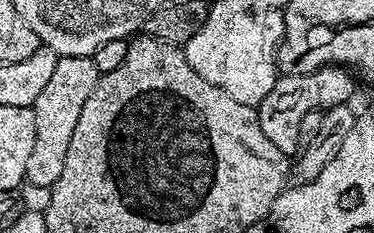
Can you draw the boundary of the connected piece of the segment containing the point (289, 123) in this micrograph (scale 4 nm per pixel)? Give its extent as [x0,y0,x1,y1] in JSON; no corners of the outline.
[258,65,356,154]

